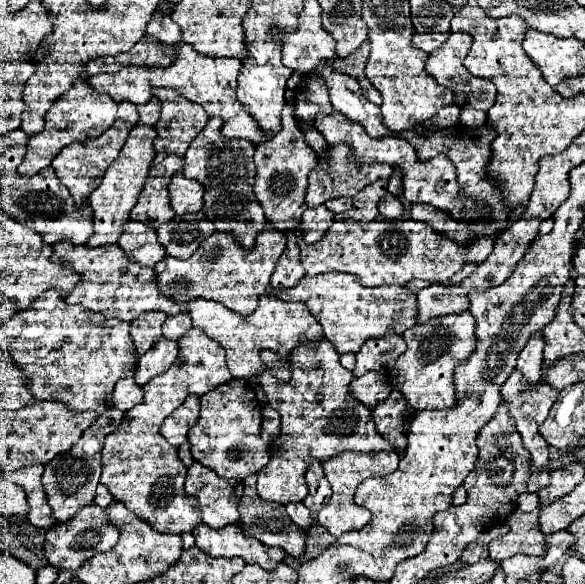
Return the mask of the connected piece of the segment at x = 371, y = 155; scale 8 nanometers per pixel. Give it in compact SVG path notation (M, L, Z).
M330 111L330 113L318 113L314 119L314 127L326 137L328 145L334 147L338 143L348 143L350 145L350 161L358 165L372 165L372 163L386 163L392 169L400 169L402 175L402 185L404 185L404 197L410 203L430 203L442 211L450 211L454 219L486 219L488 209L484 203L476 203L470 199L460 199L458 197L458 183L456 183L456 167L446 155L436 155L434 159L420 161L416 155L416 149L402 139L400 135L386 135L386 137L370 137L366 135L364 127L358 121L350 121L342 111Z

